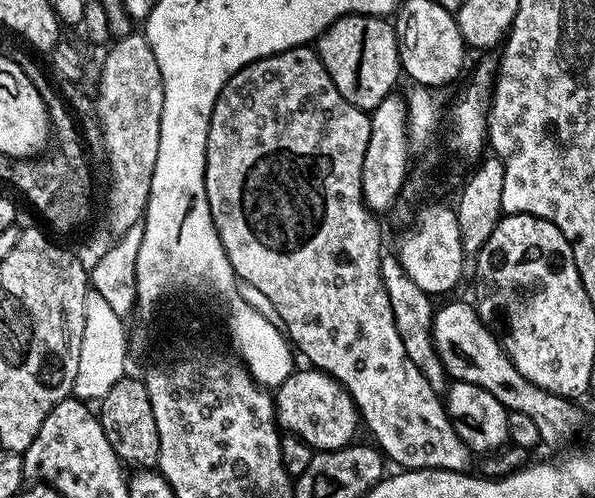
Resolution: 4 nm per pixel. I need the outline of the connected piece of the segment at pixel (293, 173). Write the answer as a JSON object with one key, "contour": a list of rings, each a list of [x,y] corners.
{"contour":[[[314,47],[290,48],[284,52],[255,60],[252,64],[246,64],[237,75],[229,78],[209,118],[209,138],[205,158],[205,194],[209,198],[209,210],[213,214],[217,234],[225,246],[225,254],[233,266],[236,277],[242,283],[244,280],[249,287],[256,288],[271,303],[270,311],[285,329],[285,335],[297,349],[298,355],[302,359],[304,356],[310,367],[326,372],[328,376],[338,380],[347,389],[359,411],[362,427],[371,431],[370,439],[374,441],[384,457],[390,463],[392,460],[393,463],[399,464],[395,466],[403,470],[420,468],[421,470],[465,472],[473,464],[472,450],[469,446],[465,446],[465,442],[461,442],[457,430],[453,430],[440,393],[435,392],[433,387],[429,386],[425,375],[406,354],[405,345],[398,333],[397,324],[394,322],[389,294],[386,293],[383,285],[381,260],[385,247],[383,247],[383,232],[379,229],[380,217],[367,207],[361,190],[361,172],[362,167],[365,166],[365,148],[369,146],[370,133],[370,115],[364,109],[350,104],[337,90],[337,86],[333,86],[333,78],[329,78],[319,53]]]}

